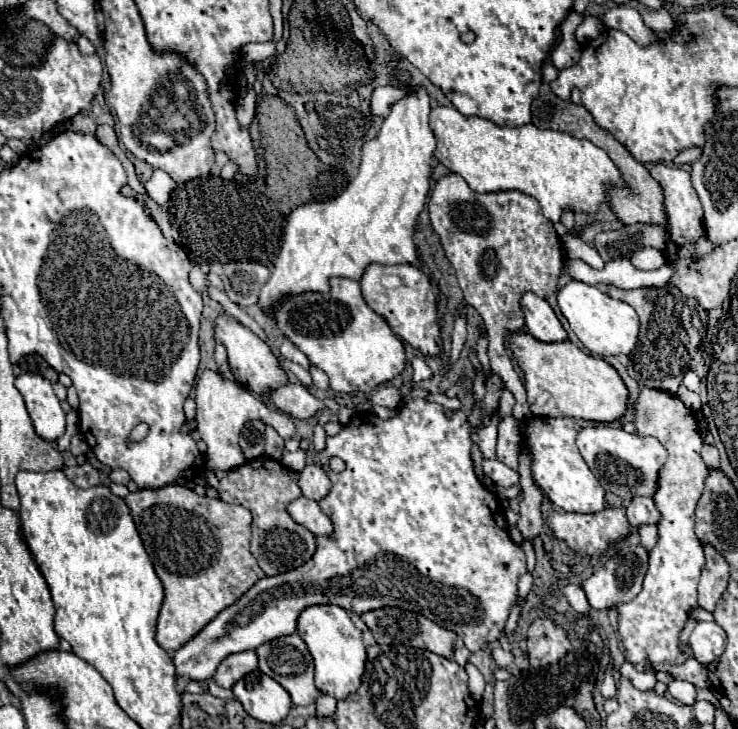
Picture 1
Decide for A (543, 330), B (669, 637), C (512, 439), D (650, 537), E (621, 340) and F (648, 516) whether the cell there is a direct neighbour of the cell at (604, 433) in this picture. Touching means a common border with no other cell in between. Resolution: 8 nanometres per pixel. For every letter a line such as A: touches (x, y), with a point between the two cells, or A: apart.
A: apart
B: touches (665, 460)
C: apart
D: apart
E: apart
F: touches (639, 495)

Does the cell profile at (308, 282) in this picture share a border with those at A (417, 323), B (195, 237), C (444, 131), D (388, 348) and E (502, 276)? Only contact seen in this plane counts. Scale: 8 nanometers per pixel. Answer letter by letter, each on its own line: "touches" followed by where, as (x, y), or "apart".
A: touches (383, 263)
B: touches (310, 203)
C: touches (433, 134)
D: touches (313, 291)
E: touches (428, 194)

